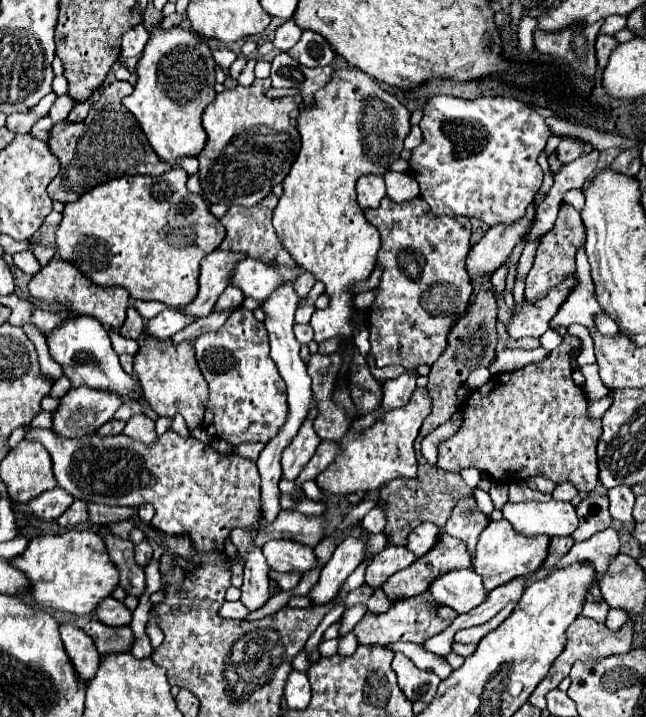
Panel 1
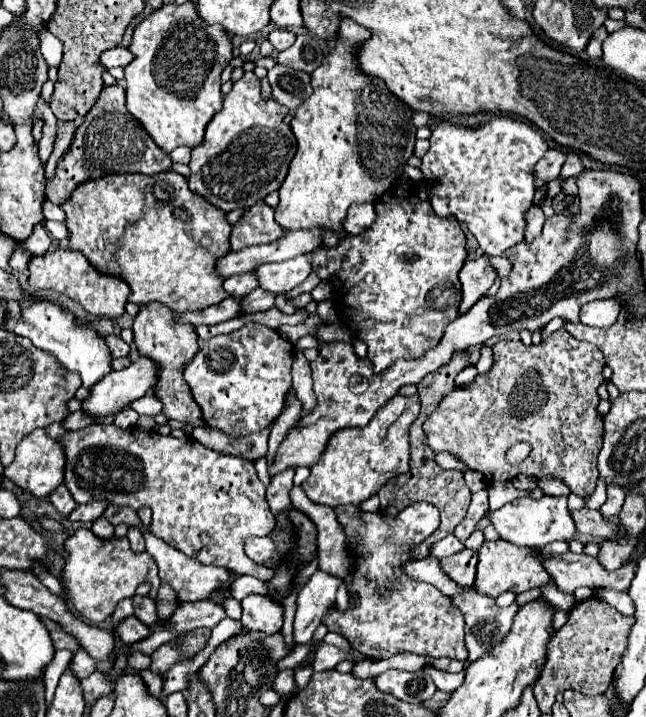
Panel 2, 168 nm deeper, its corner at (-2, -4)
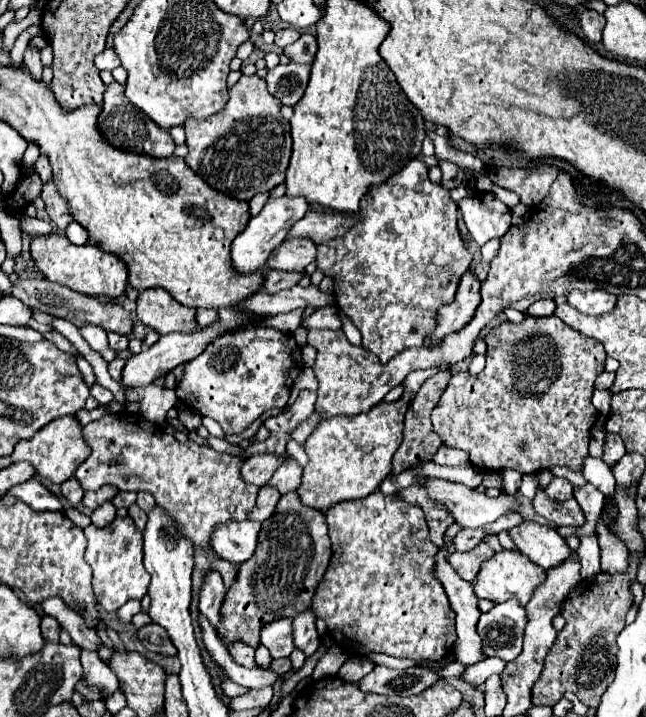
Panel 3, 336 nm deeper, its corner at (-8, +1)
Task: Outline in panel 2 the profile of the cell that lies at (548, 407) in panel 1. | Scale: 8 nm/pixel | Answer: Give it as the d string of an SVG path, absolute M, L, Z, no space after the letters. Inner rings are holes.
M563 329L551 333L539 345L523 345L521 341L499 341L493 345L493 367L487 373L477 375L469 385L455 387L451 393L443 395L437 409L423 423L427 441L435 453L449 451L461 457L461 461L483 473L487 483L509 481L517 473L529 477L553 475L561 479L571 493L585 497L593 493L597 483L597 453L603 443L603 421L597 417L597 387L605 381L603 353L591 345L577 341L573 335L563 333ZM527 441L531 445L531 455L517 467L505 461L505 453L513 443Z

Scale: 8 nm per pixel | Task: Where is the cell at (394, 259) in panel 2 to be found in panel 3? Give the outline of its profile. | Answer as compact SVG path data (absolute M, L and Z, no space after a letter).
M415 158L411 160L401 172L393 174L385 184L379 184L377 188L371 188L365 198L361 200L361 210L359 214L363 216L363 220L351 228L345 236L337 238L337 240L329 240L321 246L317 246L317 268L333 278L333 292L335 292L335 302L339 306L339 310L353 320L353 324L359 328L361 336L363 336L363 348L367 352L373 352L381 364L387 364L393 356L397 356L399 352L403 352L405 348L421 348L425 344L425 338L431 336L431 332L435 330L437 326L437 310L443 306L443 304L451 304L455 294L457 294L457 286L459 286L459 280L461 276L465 274L465 270L469 270L469 264L473 260L473 256L469 254L469 250L465 248L463 240L461 240L461 234L459 234L459 228L457 228L457 204L451 200L449 192L441 186L441 184L431 184L429 176L427 176L427 166Z

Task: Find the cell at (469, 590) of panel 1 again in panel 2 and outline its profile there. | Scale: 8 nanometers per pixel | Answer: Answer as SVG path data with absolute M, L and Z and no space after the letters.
M475 587L467 589L459 597L453 597L453 605L459 607L461 613L465 615L465 645L467 645L467 651L469 651L467 663L473 663L479 657L491 653L493 647L499 645L499 641L503 641L503 637L509 633L511 623L513 623L513 617L519 611L519 605L517 603L511 603L509 607L497 607L495 605L495 599L477 593Z

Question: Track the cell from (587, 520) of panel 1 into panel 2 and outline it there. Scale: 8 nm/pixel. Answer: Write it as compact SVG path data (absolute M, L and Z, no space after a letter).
M607 485L607 499L605 505L602 505L599 512L603 517L618 515L625 499L624 490L619 485Z

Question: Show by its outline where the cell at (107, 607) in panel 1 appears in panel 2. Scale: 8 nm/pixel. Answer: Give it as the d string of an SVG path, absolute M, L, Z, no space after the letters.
M129 617L123 623L119 623L119 627L115 629L119 633L119 637L125 641L125 645L133 645L137 641L143 641L145 637L151 635L151 629L147 625L143 625L137 617Z

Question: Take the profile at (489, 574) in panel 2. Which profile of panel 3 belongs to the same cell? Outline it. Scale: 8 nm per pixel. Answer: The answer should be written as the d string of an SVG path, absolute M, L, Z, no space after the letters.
M501 550L501 552L495 552L489 560L485 560L485 564L481 564L481 570L475 582L475 592L479 598L489 598L495 604L505 602L509 598L517 598L521 604L527 604L533 592L545 582L545 578L547 578L547 572L541 566L533 564L519 550Z

